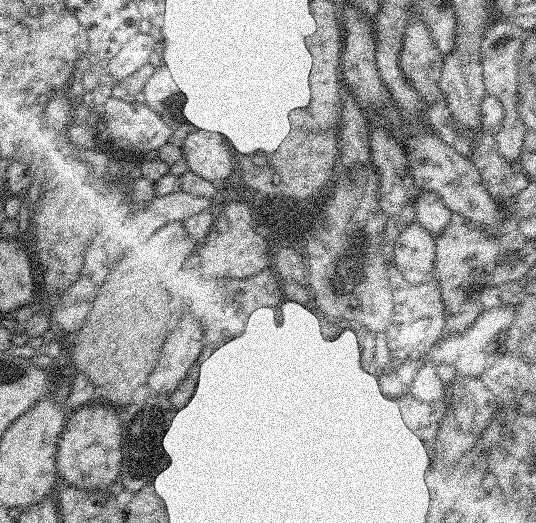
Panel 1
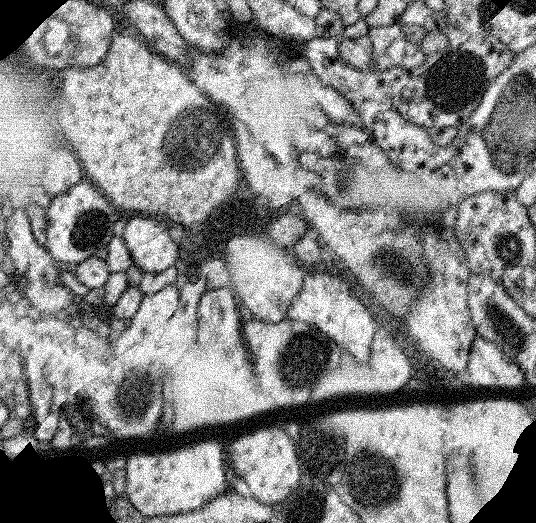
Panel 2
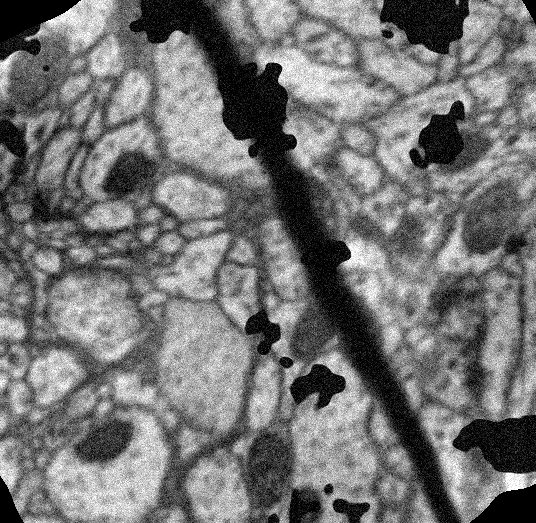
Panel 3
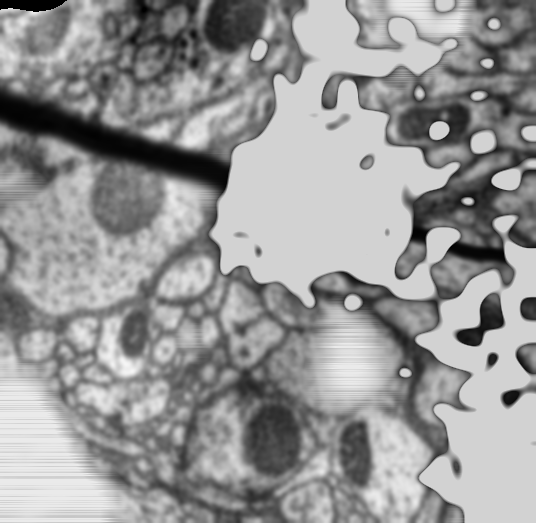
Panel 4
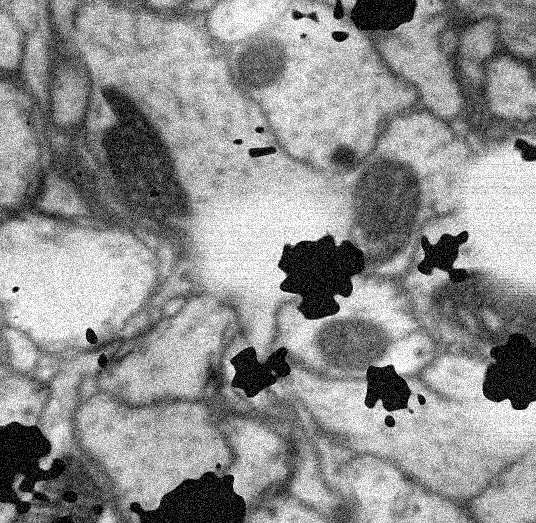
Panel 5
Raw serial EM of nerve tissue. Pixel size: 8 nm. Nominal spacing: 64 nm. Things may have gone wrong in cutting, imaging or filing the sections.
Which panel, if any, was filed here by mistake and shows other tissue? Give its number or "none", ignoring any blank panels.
5

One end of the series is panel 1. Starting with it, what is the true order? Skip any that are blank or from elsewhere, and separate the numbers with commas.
1, 3, 2, 4

